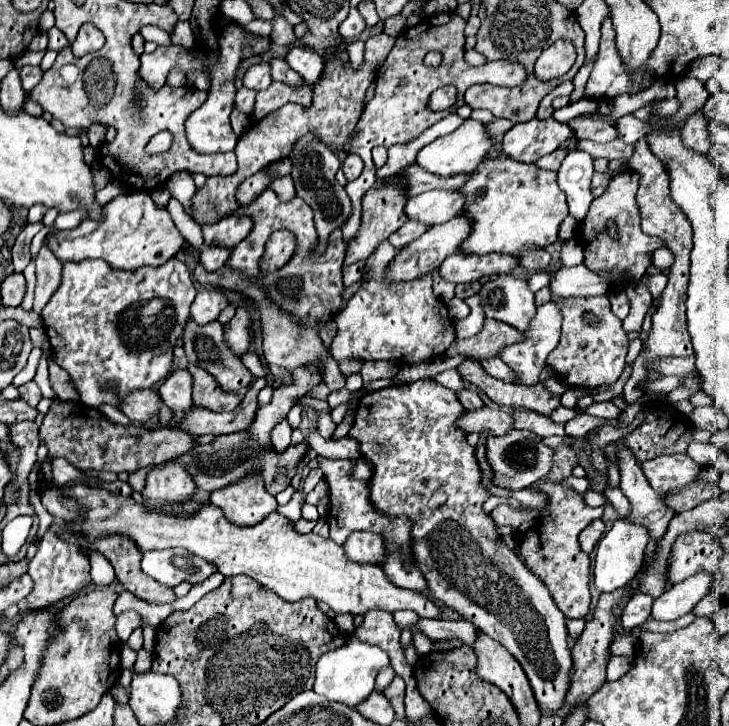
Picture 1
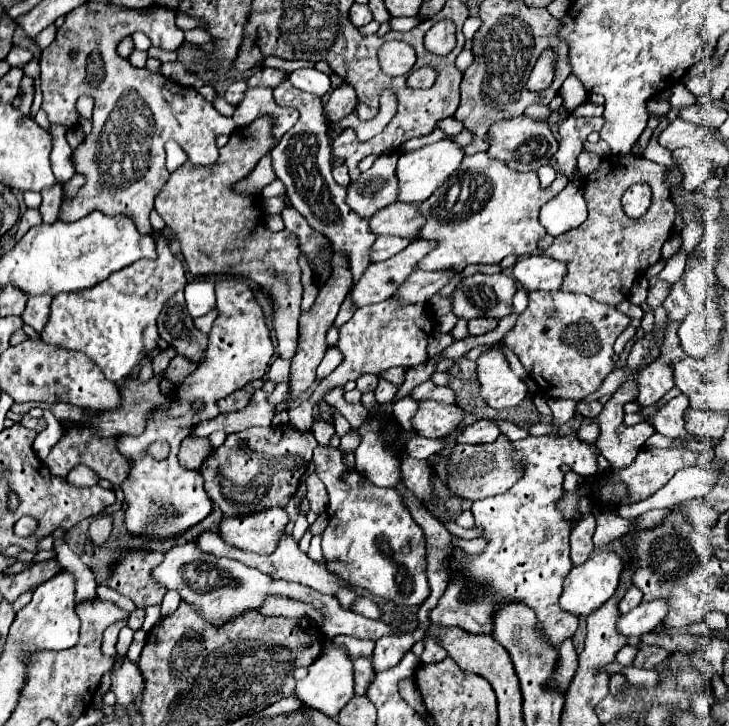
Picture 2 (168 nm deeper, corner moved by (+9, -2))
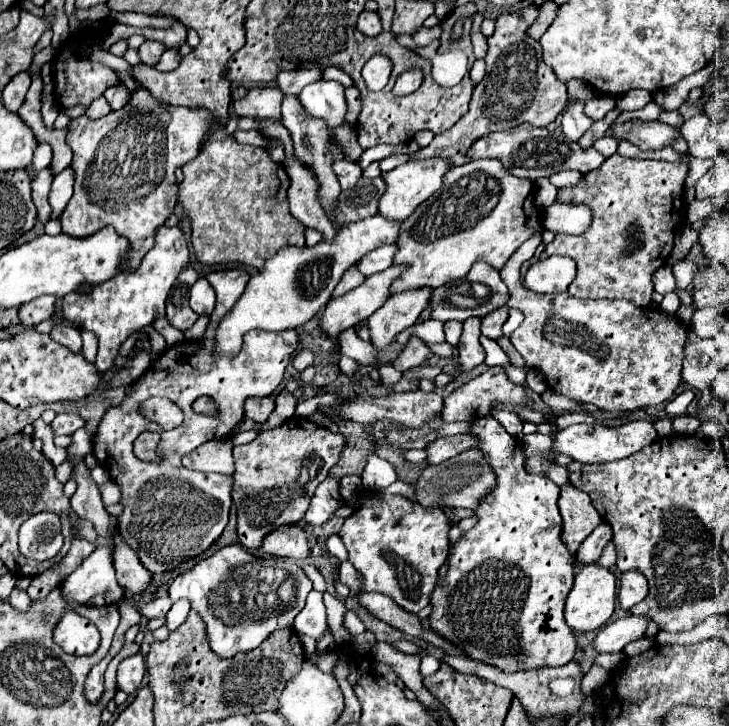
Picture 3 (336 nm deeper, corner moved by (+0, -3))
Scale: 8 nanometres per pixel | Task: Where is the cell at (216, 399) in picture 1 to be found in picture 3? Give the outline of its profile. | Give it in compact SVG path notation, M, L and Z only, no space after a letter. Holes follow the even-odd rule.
M247 398L245 400L245 416L255 422L265 422L273 410L273 398Z

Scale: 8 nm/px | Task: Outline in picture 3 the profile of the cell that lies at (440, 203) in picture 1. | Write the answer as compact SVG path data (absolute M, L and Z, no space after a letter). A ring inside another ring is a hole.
M375 214L371 218L347 224L347 228L339 230L333 242L319 242L313 248L285 248L279 250L265 262L265 268L253 276L247 284L247 290L233 306L233 310L223 318L217 328L217 352L219 354L235 354L241 348L241 338L245 332L253 328L261 330L289 330L305 324L311 316L315 316L331 296L331 290L337 286L341 274L357 264L367 252L395 244L399 240L401 222L383 218Z

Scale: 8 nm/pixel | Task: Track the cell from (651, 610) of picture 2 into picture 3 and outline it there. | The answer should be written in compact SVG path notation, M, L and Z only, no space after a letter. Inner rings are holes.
M625 616L601 630L595 638L597 652L621 652L629 642L635 642L645 636L649 618L647 616Z

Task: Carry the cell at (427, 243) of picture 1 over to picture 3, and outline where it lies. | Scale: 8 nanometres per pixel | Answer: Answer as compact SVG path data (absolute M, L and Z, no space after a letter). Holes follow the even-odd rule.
M391 266L375 276L369 276L361 286L349 290L347 294L333 298L323 316L321 316L321 330L337 338L337 334L345 328L355 326L361 320L367 320L375 310L383 306L383 302L391 296L389 288L405 272L405 266Z

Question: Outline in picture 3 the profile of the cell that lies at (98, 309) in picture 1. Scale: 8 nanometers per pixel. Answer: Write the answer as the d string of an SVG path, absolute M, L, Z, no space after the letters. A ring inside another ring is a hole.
M161 226L157 230L155 246L143 256L141 264L133 272L123 272L115 276L111 282L103 286L93 286L91 292L79 294L71 292L61 298L61 310L69 322L73 322L79 330L89 330L99 340L95 366L105 372L115 366L115 358L119 356L119 348L129 336L141 334L143 328L151 326L157 318L165 316L165 300L171 292L171 286L179 278L179 274L189 266L189 248L183 238L183 232L173 226Z

